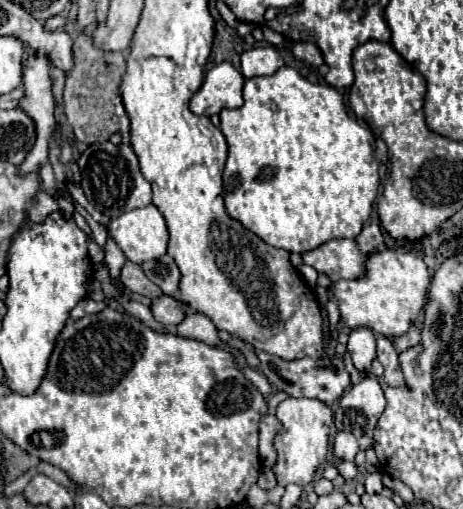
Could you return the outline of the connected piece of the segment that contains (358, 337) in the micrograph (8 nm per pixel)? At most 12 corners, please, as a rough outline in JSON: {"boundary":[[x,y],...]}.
{"boundary":[[368,327],[350,333],[348,353],[358,371],[376,357],[376,335]]}

